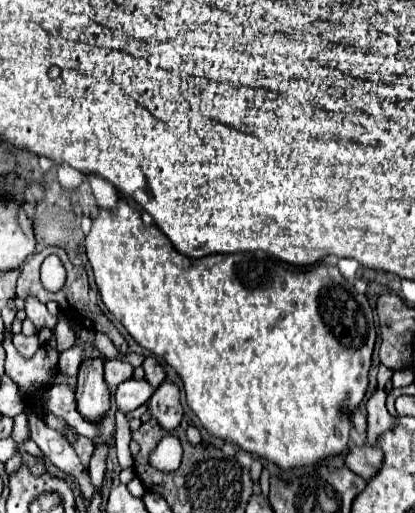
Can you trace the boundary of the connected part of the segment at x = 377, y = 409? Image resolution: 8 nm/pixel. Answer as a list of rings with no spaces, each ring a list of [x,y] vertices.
[[[375,391],[375,395],[367,401],[367,443],[377,445],[379,437],[395,427],[395,417],[385,407],[385,391]]]

